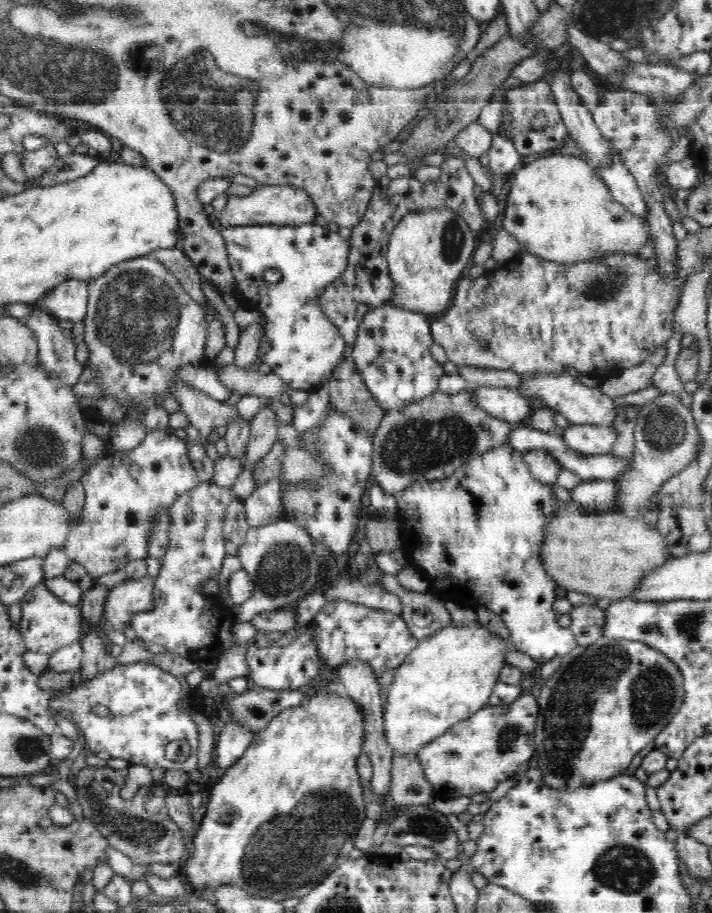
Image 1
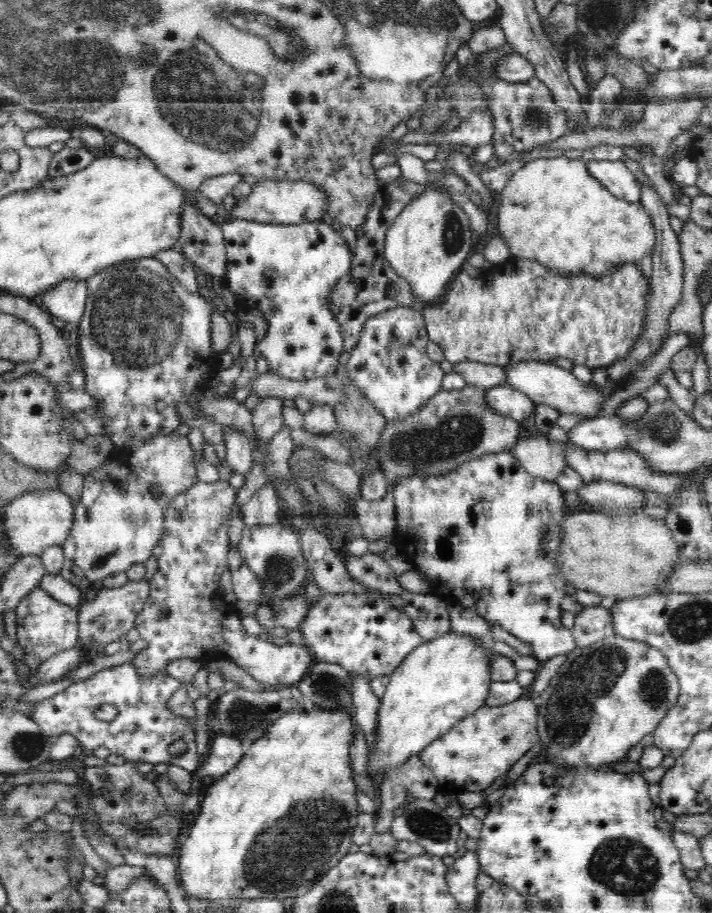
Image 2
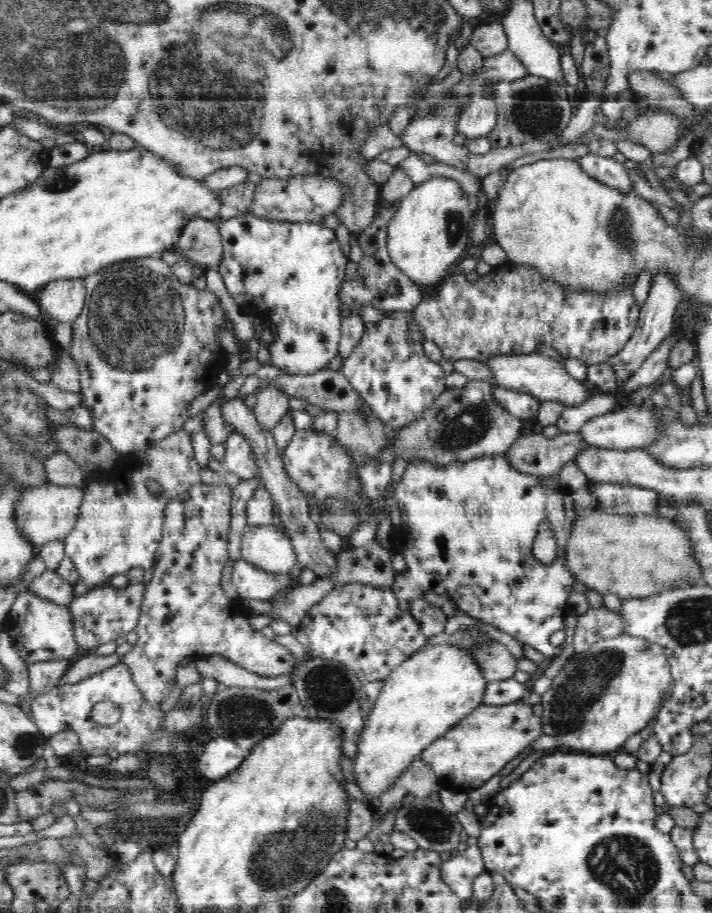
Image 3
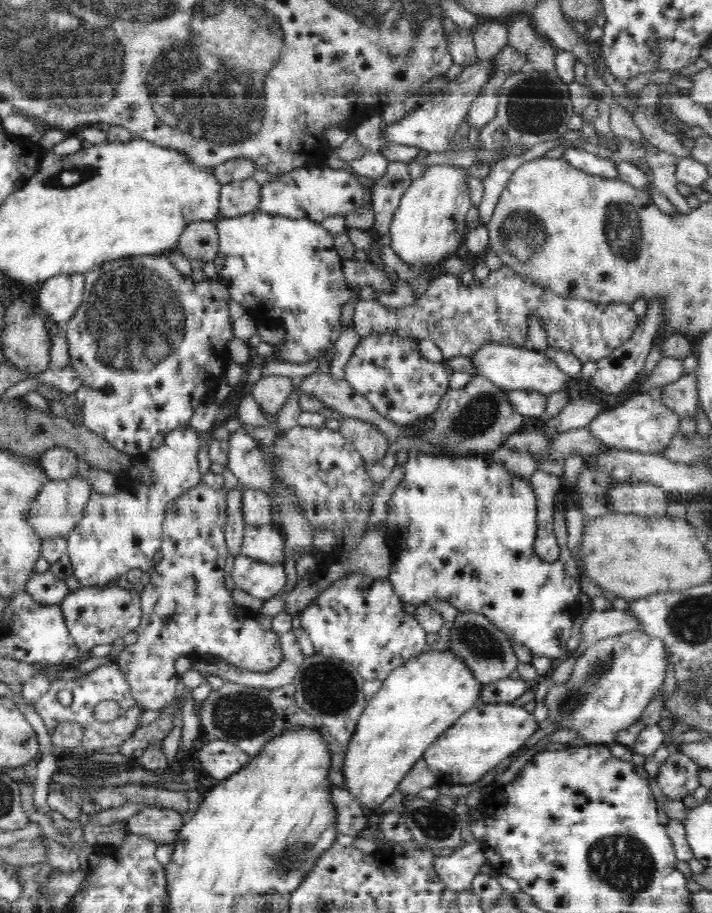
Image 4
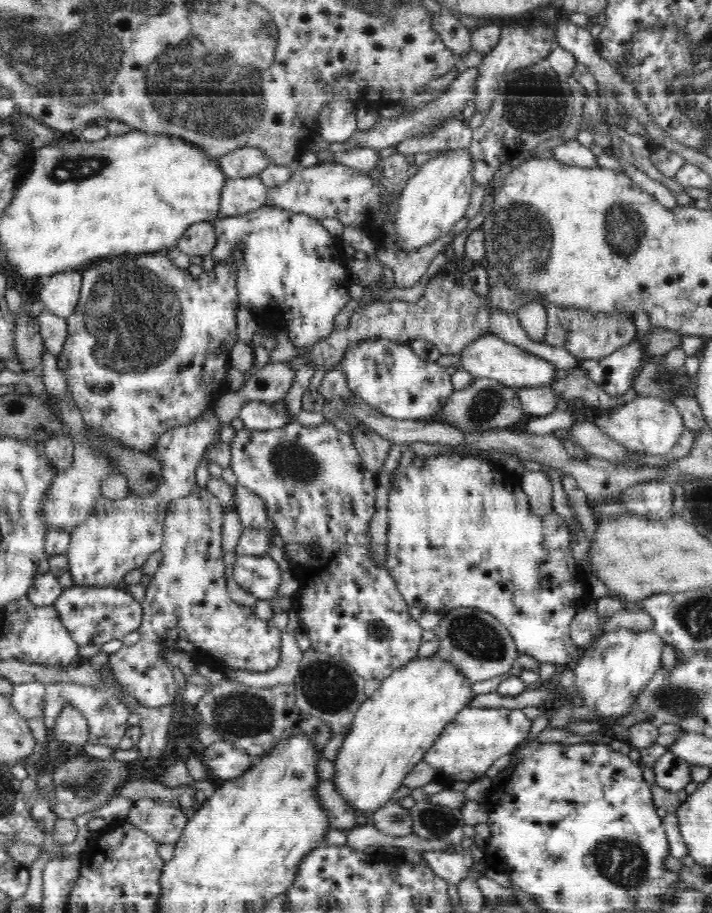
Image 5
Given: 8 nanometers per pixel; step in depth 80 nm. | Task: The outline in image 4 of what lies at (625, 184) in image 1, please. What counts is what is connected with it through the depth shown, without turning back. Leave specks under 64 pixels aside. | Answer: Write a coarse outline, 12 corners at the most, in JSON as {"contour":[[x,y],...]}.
{"contour":[[568,146],[563,157],[574,167],[620,180],[616,164],[595,151]]}

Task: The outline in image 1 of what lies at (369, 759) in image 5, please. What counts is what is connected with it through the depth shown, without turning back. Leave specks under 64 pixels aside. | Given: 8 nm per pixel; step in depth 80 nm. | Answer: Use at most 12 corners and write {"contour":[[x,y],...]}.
{"contour":[[480,623],[420,640],[383,723],[417,753],[488,706],[506,646]]}

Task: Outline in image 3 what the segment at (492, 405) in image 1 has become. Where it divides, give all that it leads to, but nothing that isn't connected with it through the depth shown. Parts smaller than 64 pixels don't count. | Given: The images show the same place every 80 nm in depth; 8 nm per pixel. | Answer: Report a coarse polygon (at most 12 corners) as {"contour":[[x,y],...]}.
{"contour":[[495,386],[492,395],[510,415],[537,416],[540,400]]}

